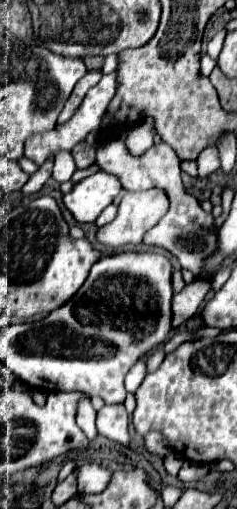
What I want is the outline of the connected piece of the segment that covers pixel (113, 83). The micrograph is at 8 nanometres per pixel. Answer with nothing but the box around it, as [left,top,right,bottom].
[24,71,117,167]

